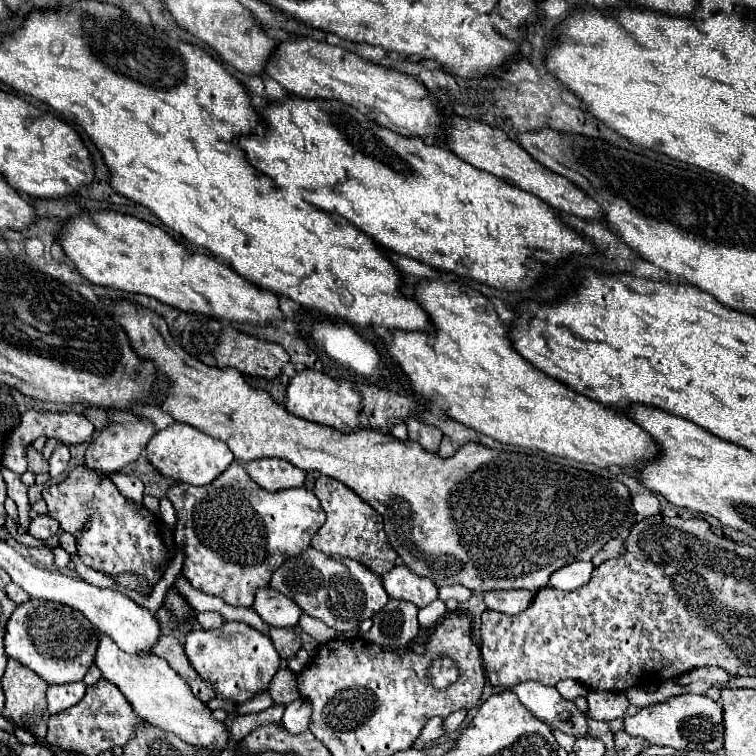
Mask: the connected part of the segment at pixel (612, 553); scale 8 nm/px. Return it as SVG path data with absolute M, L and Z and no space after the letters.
M614 538L612 542L608 542L608 546L604 546L604 550L600 550L600 554L596 554L596 558L592 558L592 564L594 566L600 566L602 562L606 560L612 560L612 558L618 558L626 552L626 546L624 546L624 538Z

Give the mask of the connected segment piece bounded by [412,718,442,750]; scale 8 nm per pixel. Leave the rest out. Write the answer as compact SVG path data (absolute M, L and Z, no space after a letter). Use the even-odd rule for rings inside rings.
M432 718L432 720L426 724L426 728L420 732L420 736L416 738L416 742L412 744L412 748L424 750L428 742L438 740L440 736L442 736L442 718Z

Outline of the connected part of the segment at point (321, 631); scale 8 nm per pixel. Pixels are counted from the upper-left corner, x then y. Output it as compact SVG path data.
M302 614L302 618L300 618L300 628L302 628L306 634L310 634L316 642L320 642L320 644L336 638L336 632L334 632L334 630L328 630L328 626L324 626L324 624L322 624L320 620L316 620L316 618L310 618L308 614Z

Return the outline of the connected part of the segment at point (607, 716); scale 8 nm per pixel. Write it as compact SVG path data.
M592 690L588 696L588 718L592 720L616 720L628 712L628 700L624 692L600 692Z

